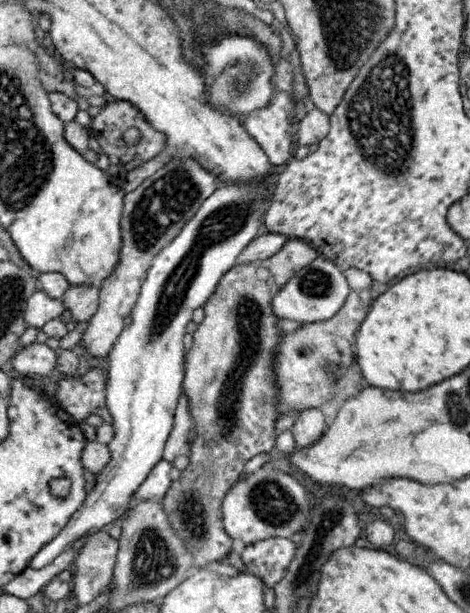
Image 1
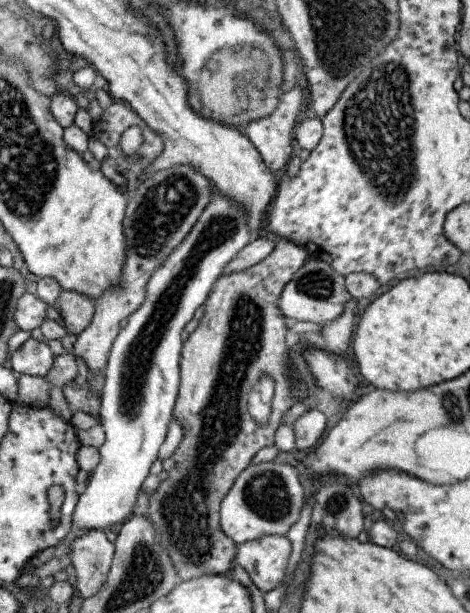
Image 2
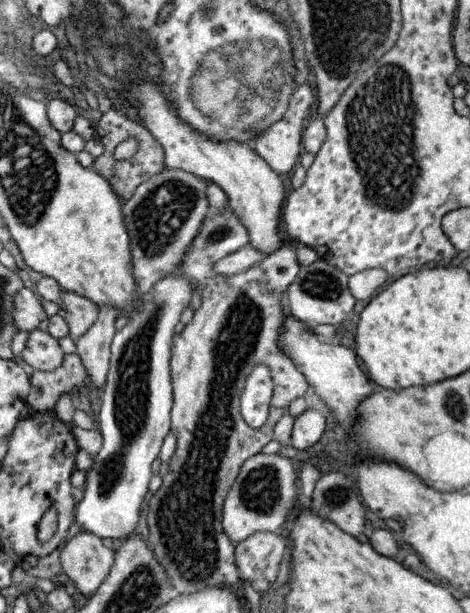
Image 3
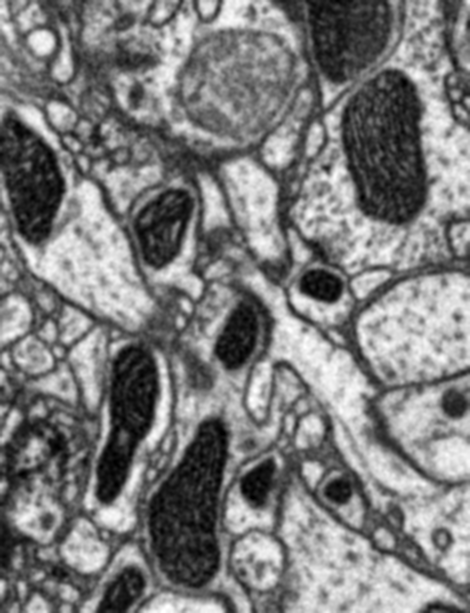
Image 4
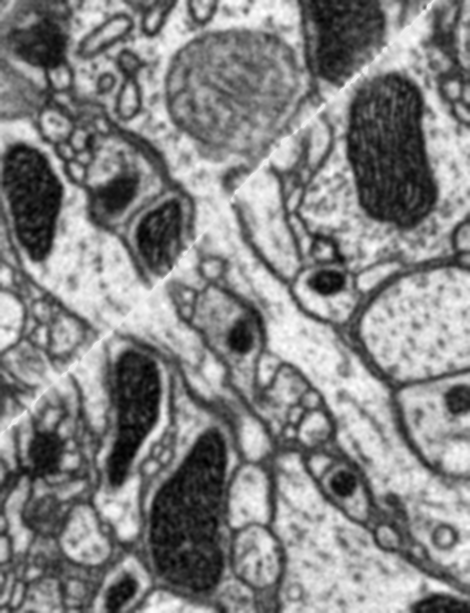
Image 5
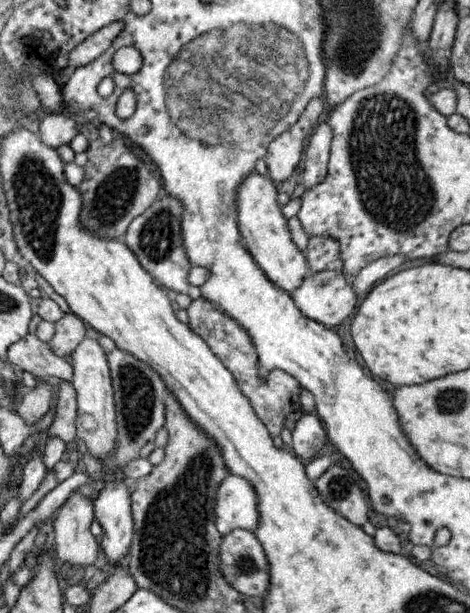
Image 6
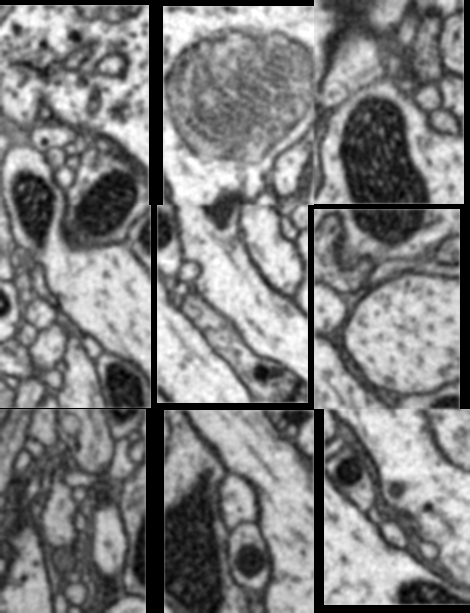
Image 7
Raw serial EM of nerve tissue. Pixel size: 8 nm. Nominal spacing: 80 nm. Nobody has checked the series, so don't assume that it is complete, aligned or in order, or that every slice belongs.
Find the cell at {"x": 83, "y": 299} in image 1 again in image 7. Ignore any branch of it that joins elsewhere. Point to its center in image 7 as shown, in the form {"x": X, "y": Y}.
{"x": 48, "y": 347}

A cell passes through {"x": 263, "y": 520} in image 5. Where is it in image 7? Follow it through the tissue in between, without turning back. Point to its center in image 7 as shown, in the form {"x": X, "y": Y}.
{"x": 238, "y": 502}

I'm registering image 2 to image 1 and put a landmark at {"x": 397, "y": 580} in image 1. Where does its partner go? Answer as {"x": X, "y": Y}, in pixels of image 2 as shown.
{"x": 399, "y": 577}

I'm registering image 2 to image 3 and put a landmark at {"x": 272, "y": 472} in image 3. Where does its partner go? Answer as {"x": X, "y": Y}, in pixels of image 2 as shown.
{"x": 276, "y": 474}

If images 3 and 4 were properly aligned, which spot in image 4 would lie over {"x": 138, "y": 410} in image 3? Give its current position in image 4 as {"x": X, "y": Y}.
{"x": 139, "y": 407}

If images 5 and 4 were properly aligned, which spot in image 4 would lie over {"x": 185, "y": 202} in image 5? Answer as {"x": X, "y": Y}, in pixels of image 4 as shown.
{"x": 189, "y": 198}

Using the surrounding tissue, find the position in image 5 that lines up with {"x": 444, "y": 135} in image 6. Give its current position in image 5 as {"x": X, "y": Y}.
{"x": 445, "y": 127}

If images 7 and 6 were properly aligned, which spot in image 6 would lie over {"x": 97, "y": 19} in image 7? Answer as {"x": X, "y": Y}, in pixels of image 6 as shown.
{"x": 105, "y": 16}

